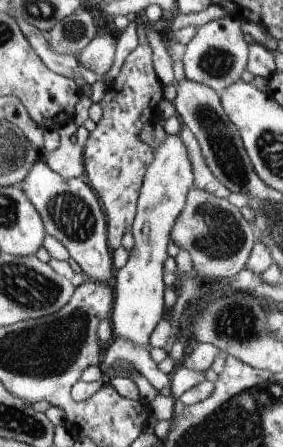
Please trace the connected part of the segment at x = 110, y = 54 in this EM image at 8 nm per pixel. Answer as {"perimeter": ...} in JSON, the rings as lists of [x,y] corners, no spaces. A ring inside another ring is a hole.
{"perimeter":[[[110,33],[97,36],[77,56],[80,67],[88,67],[100,77],[110,73],[115,65],[118,41],[118,37]]]}

